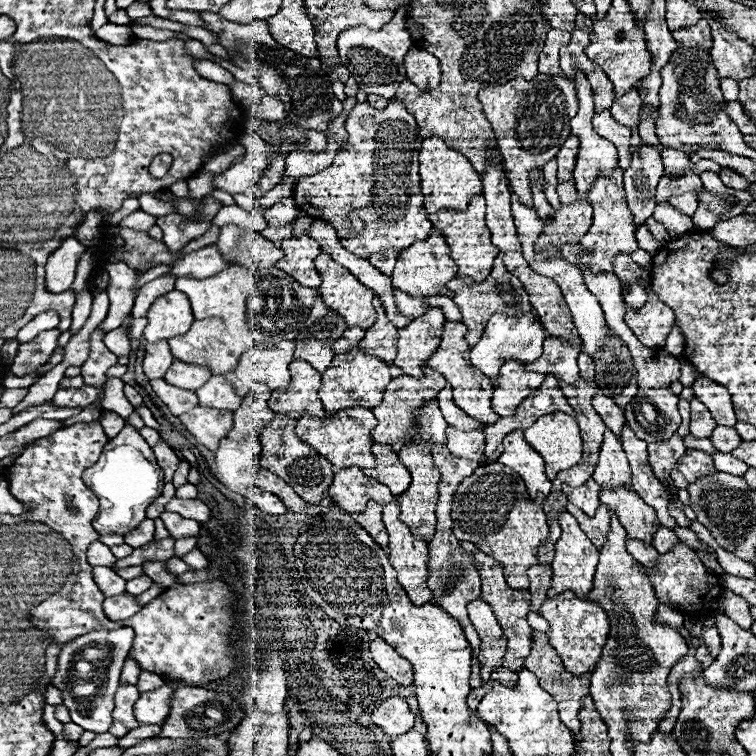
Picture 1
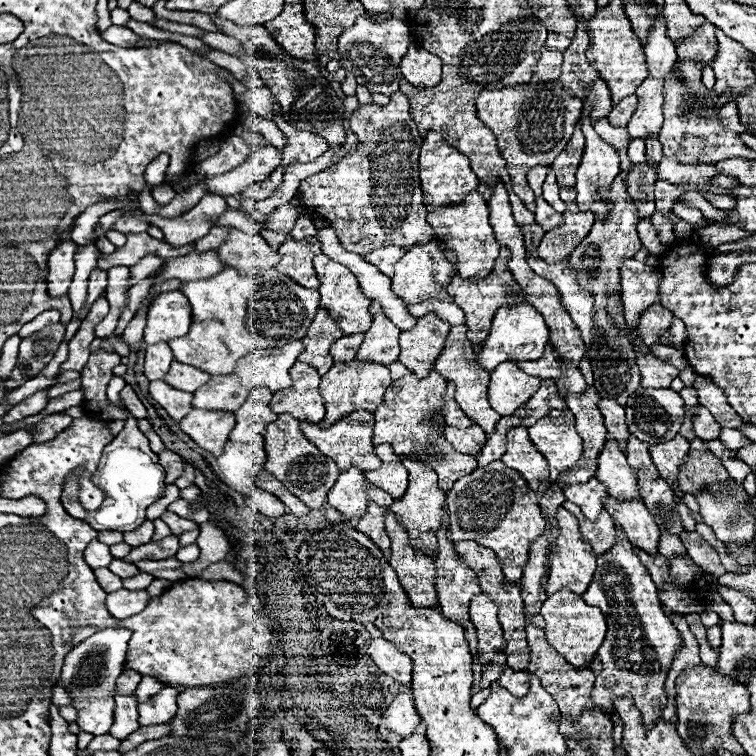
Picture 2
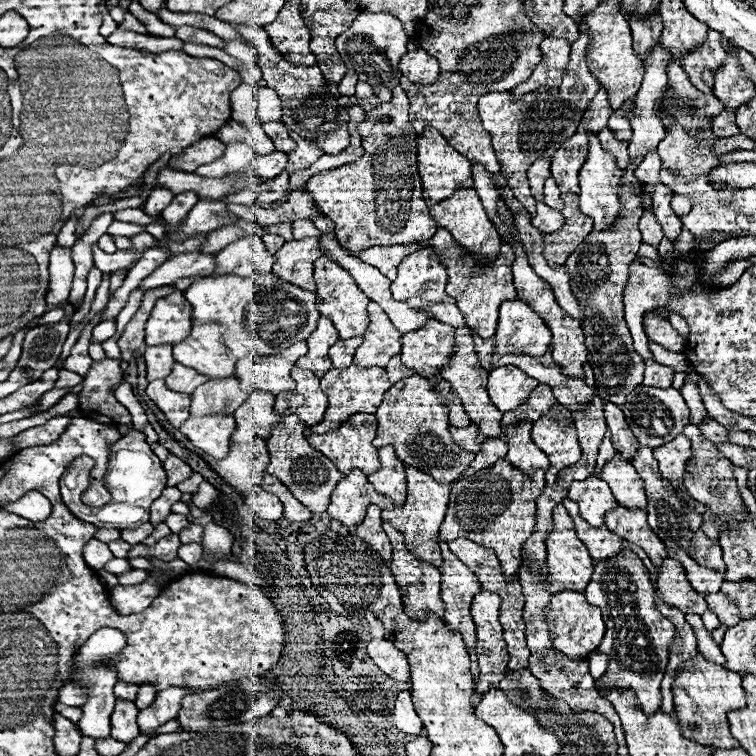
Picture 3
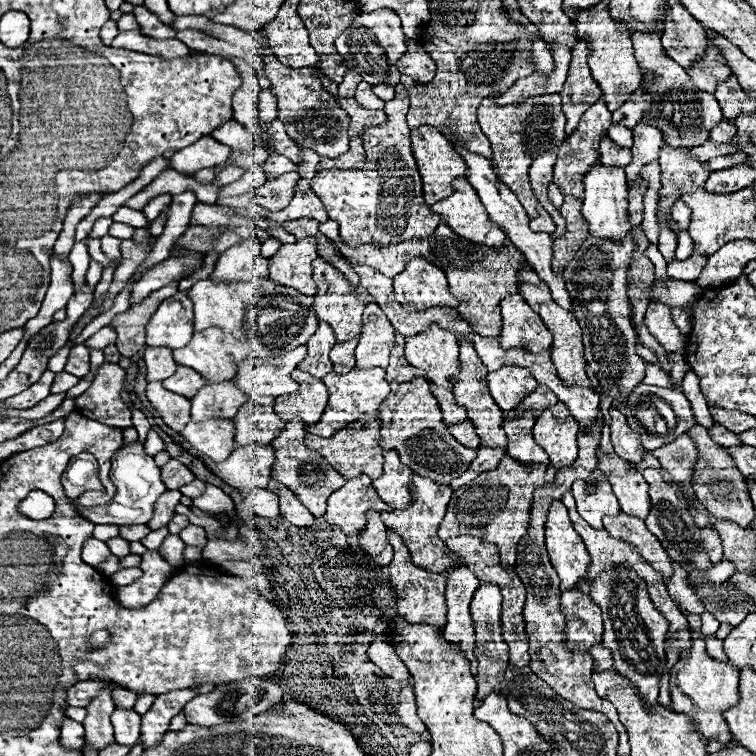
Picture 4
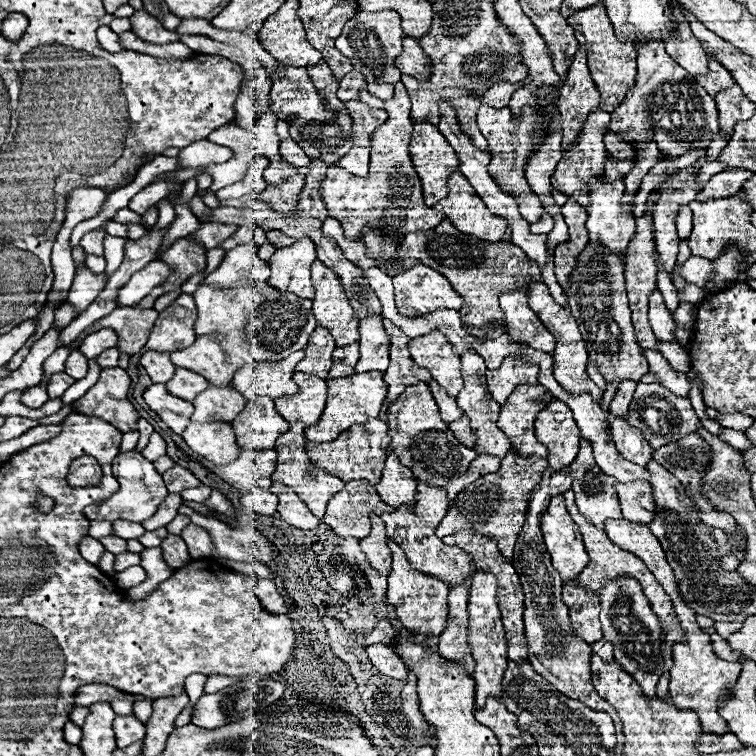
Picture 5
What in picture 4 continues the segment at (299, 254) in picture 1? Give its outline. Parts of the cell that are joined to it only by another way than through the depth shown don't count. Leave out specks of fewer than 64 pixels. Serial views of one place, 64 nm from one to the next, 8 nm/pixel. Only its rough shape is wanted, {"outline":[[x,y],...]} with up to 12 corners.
{"outline":[[316,240],[282,244],[270,280],[314,296]]}

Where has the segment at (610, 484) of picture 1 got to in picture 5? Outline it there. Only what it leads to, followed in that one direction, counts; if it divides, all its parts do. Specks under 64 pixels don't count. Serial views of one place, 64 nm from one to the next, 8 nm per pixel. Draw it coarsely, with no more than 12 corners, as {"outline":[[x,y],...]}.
{"outline":[[618,482],[624,518],[650,526],[656,516],[652,486]]}

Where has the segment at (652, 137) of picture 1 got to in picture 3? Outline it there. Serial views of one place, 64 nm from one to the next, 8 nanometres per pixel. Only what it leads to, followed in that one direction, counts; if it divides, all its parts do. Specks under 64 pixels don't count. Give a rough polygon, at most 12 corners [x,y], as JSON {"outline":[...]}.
{"outline":[[658,154],[646,156],[636,168],[638,180],[646,182],[646,190],[654,194],[660,184]]}

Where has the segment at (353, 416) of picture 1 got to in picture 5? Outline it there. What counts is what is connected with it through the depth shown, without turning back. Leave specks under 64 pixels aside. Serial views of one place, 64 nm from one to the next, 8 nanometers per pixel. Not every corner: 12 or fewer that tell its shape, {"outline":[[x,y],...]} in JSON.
{"outline":[[386,422],[306,442],[308,458],[342,482],[382,478]]}

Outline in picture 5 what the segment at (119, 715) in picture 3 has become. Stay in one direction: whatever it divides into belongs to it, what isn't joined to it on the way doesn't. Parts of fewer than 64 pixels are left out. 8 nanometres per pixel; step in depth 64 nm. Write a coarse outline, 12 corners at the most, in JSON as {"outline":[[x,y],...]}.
{"outline":[[116,716],[118,748],[146,736],[146,726],[134,716]]}

